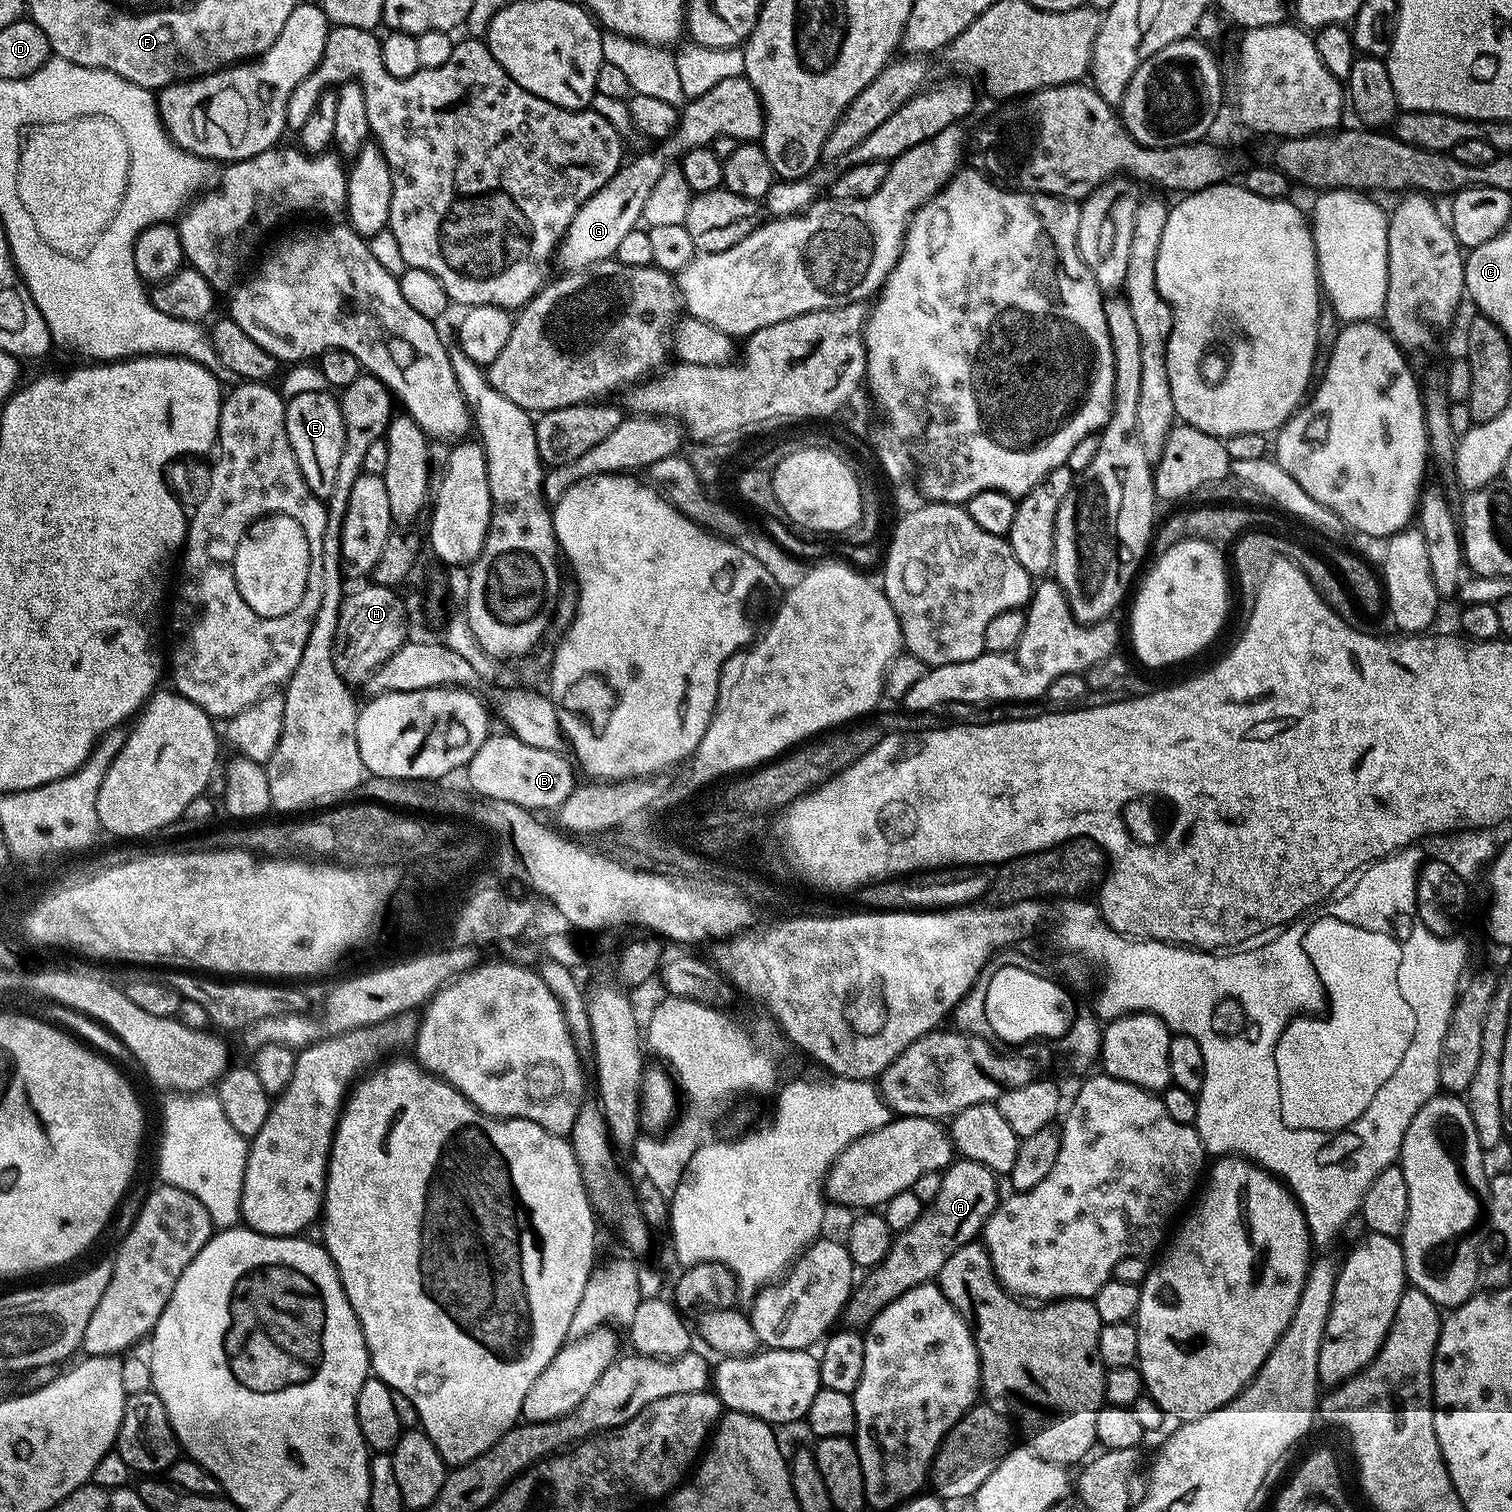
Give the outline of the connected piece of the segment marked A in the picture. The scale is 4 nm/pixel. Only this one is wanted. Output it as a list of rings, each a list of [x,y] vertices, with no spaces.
[[[953,1159],[942,1172],[942,1186],[938,1198],[926,1205],[924,1213],[905,1232],[895,1233],[890,1250],[881,1264],[877,1264],[859,1281],[846,1309],[847,1323],[860,1330],[874,1319],[894,1298],[906,1294],[919,1284],[935,1281],[940,1275],[946,1258],[964,1244],[971,1244],[984,1231],[984,1223],[996,1209],[997,1173],[991,1172],[973,1160]]]

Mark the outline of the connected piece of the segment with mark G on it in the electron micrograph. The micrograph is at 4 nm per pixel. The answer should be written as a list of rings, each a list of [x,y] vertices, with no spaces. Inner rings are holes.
[[[744,76],[726,78],[701,96],[689,99],[683,105],[676,121],[676,129],[659,145],[660,152],[644,152],[621,167],[620,171],[602,186],[574,214],[568,232],[560,241],[555,253],[555,263],[560,263],[565,273],[578,272],[602,260],[615,257],[622,237],[638,227],[643,208],[651,191],[666,169],[664,156],[679,158],[692,148],[711,145],[719,135],[730,135],[739,142],[756,142],[764,134],[764,108],[754,86]],[[664,155],[664,156],[663,156]],[[629,163],[629,164],[628,164]]]

